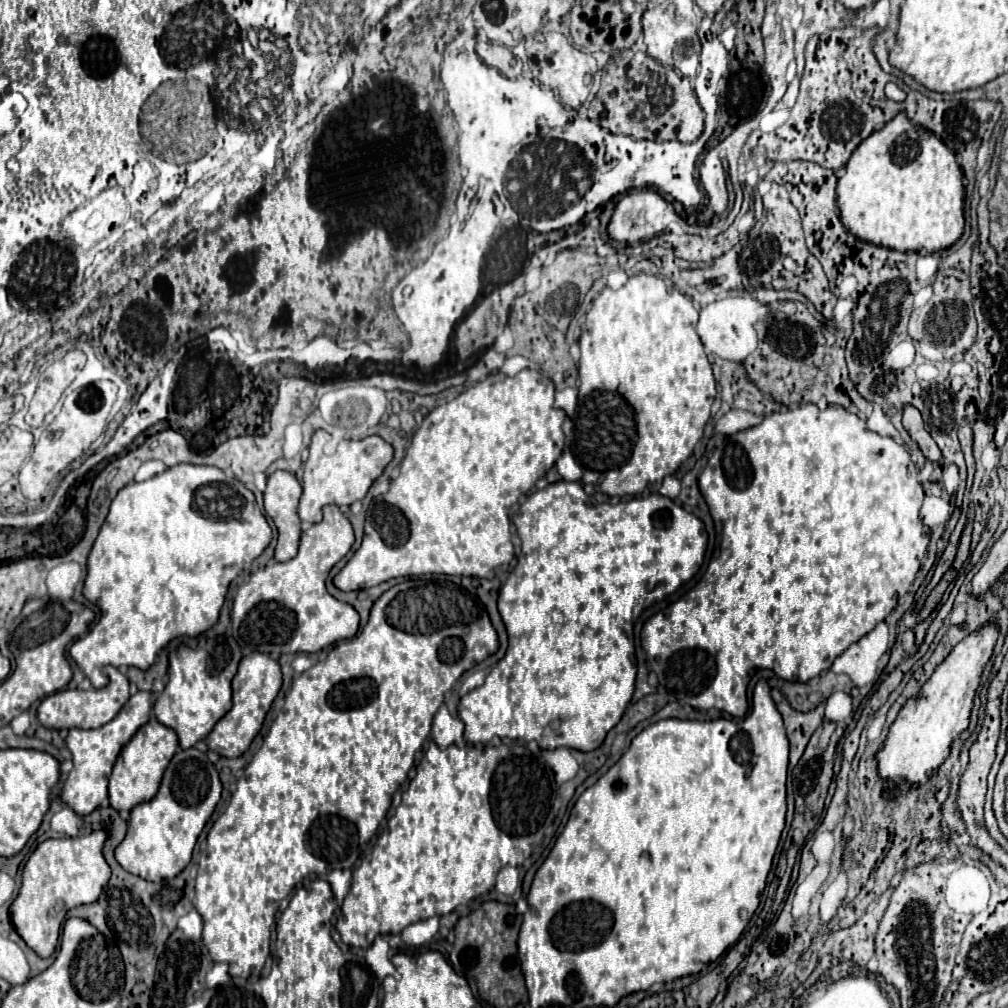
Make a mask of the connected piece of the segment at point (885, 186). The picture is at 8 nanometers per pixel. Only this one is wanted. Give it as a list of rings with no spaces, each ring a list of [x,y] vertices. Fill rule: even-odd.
[[[898,114],[882,130],[872,132],[850,156],[838,180],[838,208],[842,224],[860,240],[900,252],[936,252],[950,248],[964,232],[964,184],[962,168],[954,152],[930,130],[914,126],[906,114]]]

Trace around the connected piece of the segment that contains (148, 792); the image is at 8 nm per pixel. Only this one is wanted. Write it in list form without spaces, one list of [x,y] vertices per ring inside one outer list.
[[[150,718],[150,722],[136,732],[130,744],[124,746],[124,750],[116,760],[116,766],[108,782],[110,806],[118,812],[120,810],[130,812],[134,806],[150,802],[158,792],[158,784],[162,782],[162,772],[166,770],[166,764],[172,760],[176,750],[178,750],[178,736],[174,734],[174,730],[162,726],[156,718]]]

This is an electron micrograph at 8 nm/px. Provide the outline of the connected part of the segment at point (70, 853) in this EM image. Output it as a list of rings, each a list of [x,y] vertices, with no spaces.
[[[106,830],[92,832],[82,838],[60,838],[42,842],[22,872],[22,886],[16,900],[10,906],[10,916],[16,932],[24,942],[40,956],[48,958],[56,950],[60,938],[60,926],[66,912],[84,904],[98,902],[110,880],[110,866],[102,854],[104,842],[108,840]]]

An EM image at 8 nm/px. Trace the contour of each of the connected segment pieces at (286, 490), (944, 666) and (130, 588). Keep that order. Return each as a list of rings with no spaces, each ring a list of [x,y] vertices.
[[[276,470],[268,476],[268,486],[264,490],[264,510],[274,520],[278,530],[278,546],[274,560],[288,562],[298,554],[300,544],[300,518],[298,502],[302,496],[302,486],[292,472]]]
[[[988,620],[978,630],[974,630],[964,640],[960,640],[950,650],[950,654],[936,666],[934,674],[924,682],[924,686],[918,690],[918,694],[912,696],[910,700],[906,700],[906,704],[902,706],[898,718],[894,720],[894,724],[888,730],[888,738],[882,746],[882,750],[876,754],[878,776],[884,780],[884,798],[886,800],[894,800],[902,794],[900,784],[908,784],[910,788],[918,788],[920,784],[924,786],[938,772],[938,768],[946,762],[946,758],[950,756],[952,742],[970,724],[970,712],[972,712],[974,696],[976,696],[976,690],[978,690],[978,684],[980,684],[980,676],[982,676],[984,666],[988,664],[988,660],[992,656],[996,640],[998,640],[998,624],[994,620]]]
[[[178,464],[174,468],[168,468],[164,474],[158,474],[146,482],[130,482],[126,484],[116,498],[110,504],[110,512],[106,516],[106,522],[100,528],[100,534],[92,546],[92,552],[88,556],[88,574],[86,574],[86,582],[84,582],[84,596],[94,602],[100,608],[100,618],[96,622],[96,626],[82,638],[78,638],[72,646],[70,646],[70,656],[76,660],[76,664],[82,668],[82,672],[88,676],[88,680],[92,682],[94,688],[104,688],[108,684],[108,676],[106,676],[106,666],[134,666],[140,670],[148,670],[152,664],[156,664],[156,656],[160,650],[164,650],[164,646],[168,642],[172,642],[174,638],[196,638],[202,632],[210,630],[218,618],[220,618],[220,610],[228,592],[230,582],[242,574],[244,566],[250,564],[252,560],[256,560],[266,546],[272,542],[272,528],[268,526],[264,514],[260,512],[254,494],[236,478],[228,476],[224,470],[214,468],[214,466],[192,466],[192,464]]]

